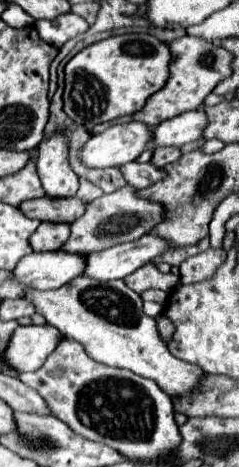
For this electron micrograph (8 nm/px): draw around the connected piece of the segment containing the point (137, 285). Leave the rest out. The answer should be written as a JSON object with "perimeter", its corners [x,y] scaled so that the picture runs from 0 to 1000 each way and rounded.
{"perimeter":[[[619,565],[619,570],[594,570],[586,578],[552,582],[536,595],[527,595],[527,612],[552,617],[569,630],[594,630],[628,617],[661,617],[661,621],[695,621],[711,625],[720,617],[753,612],[753,595],[728,591],[728,587],[678,587],[653,565]]]}

